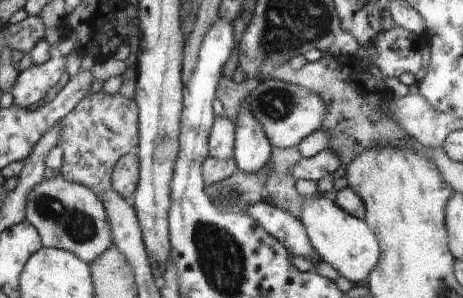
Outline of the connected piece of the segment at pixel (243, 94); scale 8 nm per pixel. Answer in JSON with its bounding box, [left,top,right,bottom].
[217,76,255,125]

